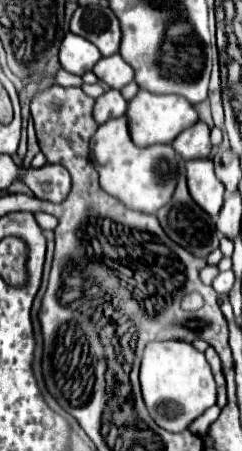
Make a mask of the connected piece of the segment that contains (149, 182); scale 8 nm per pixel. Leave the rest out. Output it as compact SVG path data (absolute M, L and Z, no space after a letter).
M127 117L107 121L91 139L93 163L99 173L99 185L127 209L141 213L157 213L173 197L177 185L177 153L171 145L137 147L127 129Z

